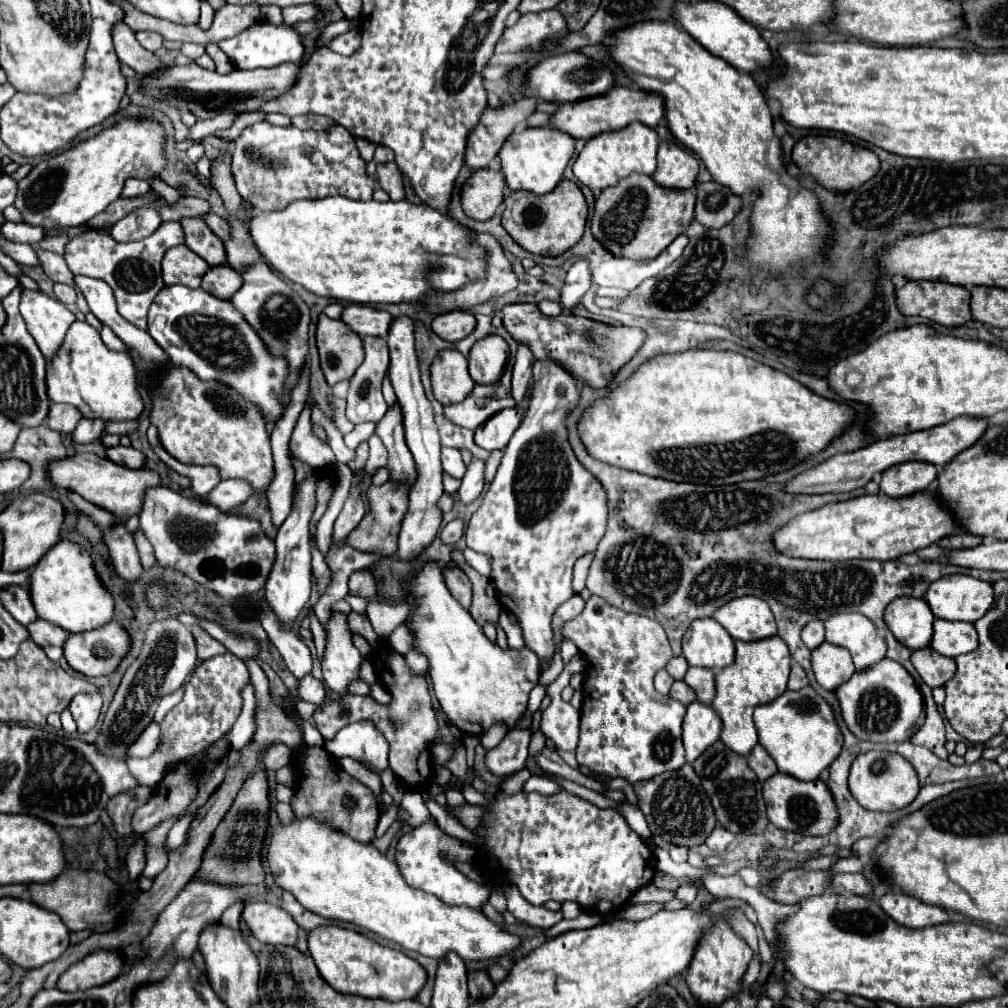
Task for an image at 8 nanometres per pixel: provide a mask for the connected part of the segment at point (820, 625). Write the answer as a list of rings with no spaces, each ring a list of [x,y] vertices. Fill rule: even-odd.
[[[812,620],[812,622],[808,622],[808,624],[804,626],[804,630],[802,630],[802,640],[804,640],[804,644],[806,644],[810,650],[818,648],[818,646],[824,642],[824,622],[822,622],[822,620]]]

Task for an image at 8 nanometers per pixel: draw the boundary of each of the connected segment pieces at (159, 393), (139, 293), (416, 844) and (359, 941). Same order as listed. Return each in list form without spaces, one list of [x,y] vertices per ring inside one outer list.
[[[152,364],[144,376],[136,374],[136,378],[148,384],[152,404],[148,418],[158,428],[160,444],[172,458],[182,464],[214,466],[222,480],[240,478],[250,484],[252,494],[266,494],[274,480],[274,460],[258,406],[222,382],[200,380],[184,366],[166,364],[160,368]]]
[[[164,222],[152,236],[130,244],[120,244],[110,234],[102,234],[98,230],[86,230],[70,240],[64,258],[74,274],[102,278],[114,292],[120,316],[138,326],[140,330],[146,330],[148,308],[154,296],[164,288],[160,274],[162,256],[168,248],[180,244],[184,244],[184,230],[178,222]]]
[[[430,816],[424,824],[420,824],[418,828],[414,828],[412,832],[408,832],[408,834],[404,834],[400,838],[398,848],[396,848],[396,862],[398,862],[400,870],[402,870],[402,876],[406,878],[406,882],[410,886],[434,894],[444,904],[450,904],[450,906],[470,906],[470,908],[482,910],[482,904],[488,900],[490,890],[484,884],[474,882],[468,876],[460,874],[452,864],[442,860],[442,854],[446,854],[448,858],[456,858],[456,860],[462,858],[462,862],[472,862],[476,852],[472,848],[464,846],[458,838],[452,838],[452,836],[444,834],[438,828],[434,816]]]
[[[318,926],[310,930],[308,946],[320,976],[342,994],[398,1002],[406,998],[416,998],[428,978],[426,970],[404,952],[382,946],[364,934],[342,926]]]

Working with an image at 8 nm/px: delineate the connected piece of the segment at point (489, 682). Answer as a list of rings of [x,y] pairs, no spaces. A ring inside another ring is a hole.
[[[428,562],[420,572],[404,580],[406,602],[412,606],[406,624],[412,632],[412,646],[428,660],[434,696],[444,714],[466,734],[484,734],[494,722],[506,722],[512,730],[524,714],[530,690],[538,684],[538,656],[528,648],[502,650],[492,644],[470,612],[448,592],[438,562]]]

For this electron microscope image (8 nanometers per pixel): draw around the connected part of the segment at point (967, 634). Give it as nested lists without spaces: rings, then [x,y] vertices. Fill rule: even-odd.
[[[934,620],[934,636],[930,648],[948,658],[968,654],[978,648],[976,628],[970,622]]]

